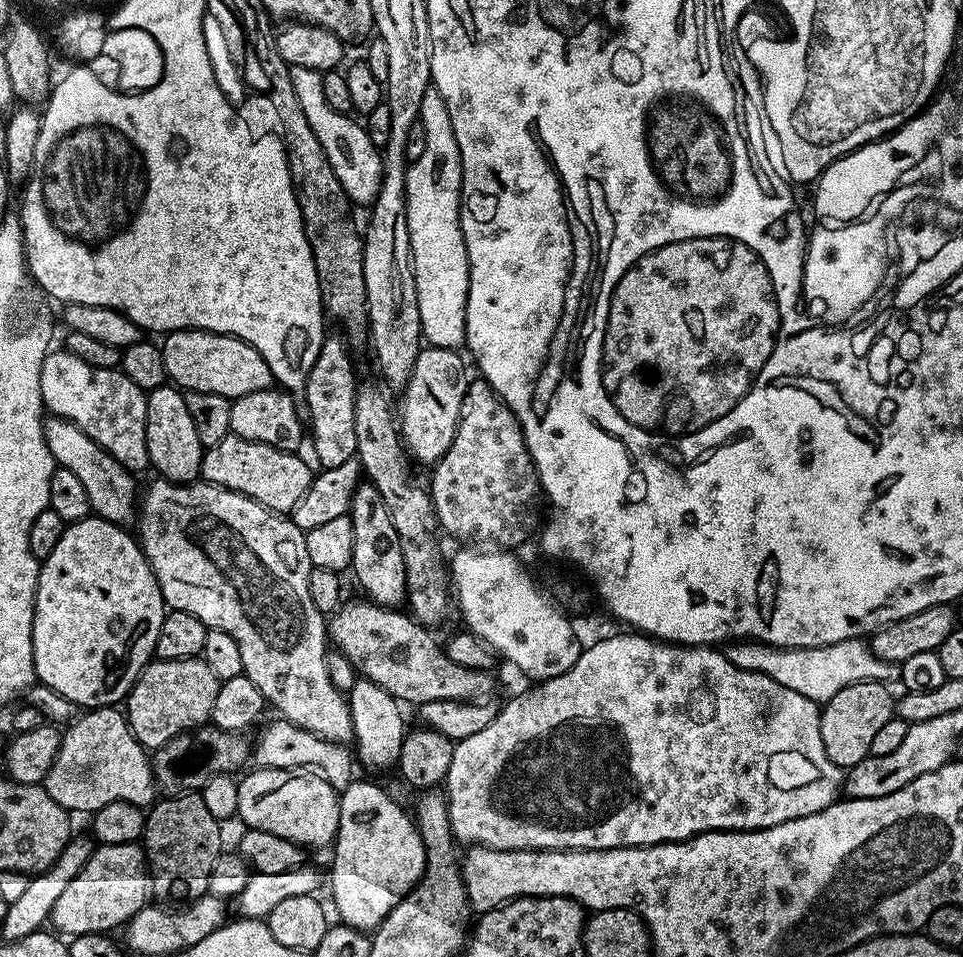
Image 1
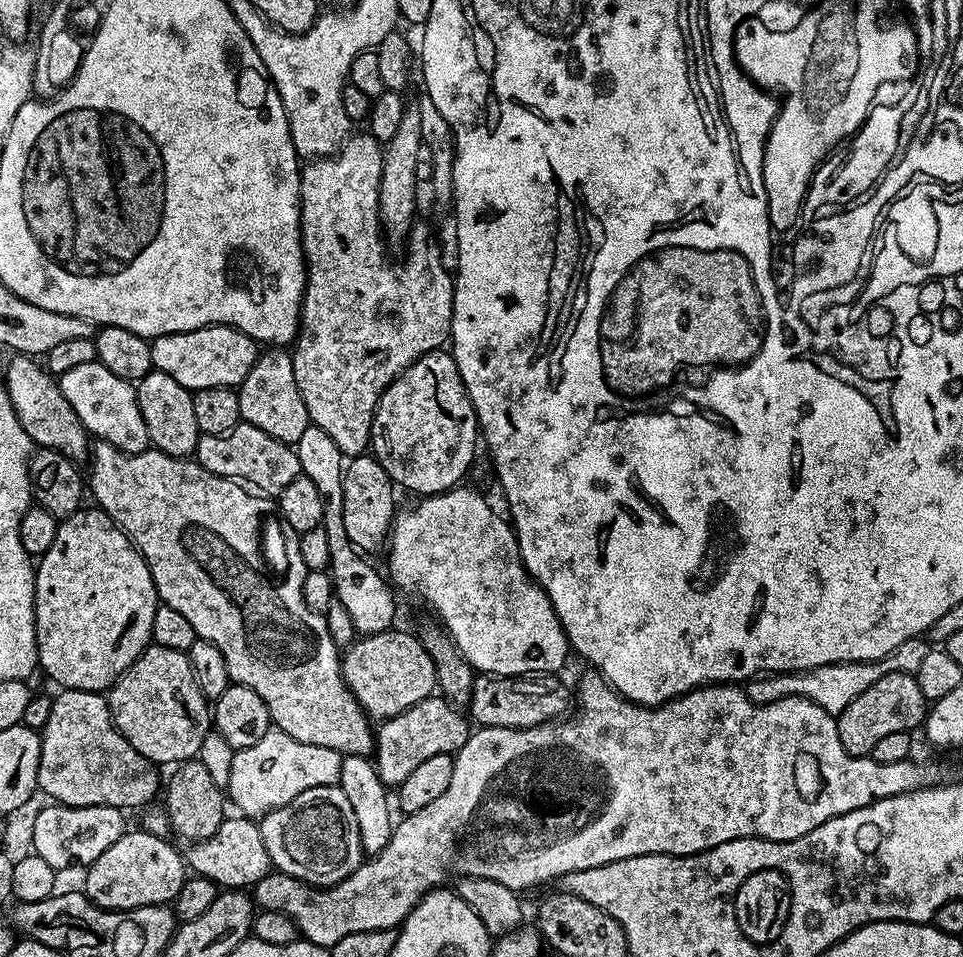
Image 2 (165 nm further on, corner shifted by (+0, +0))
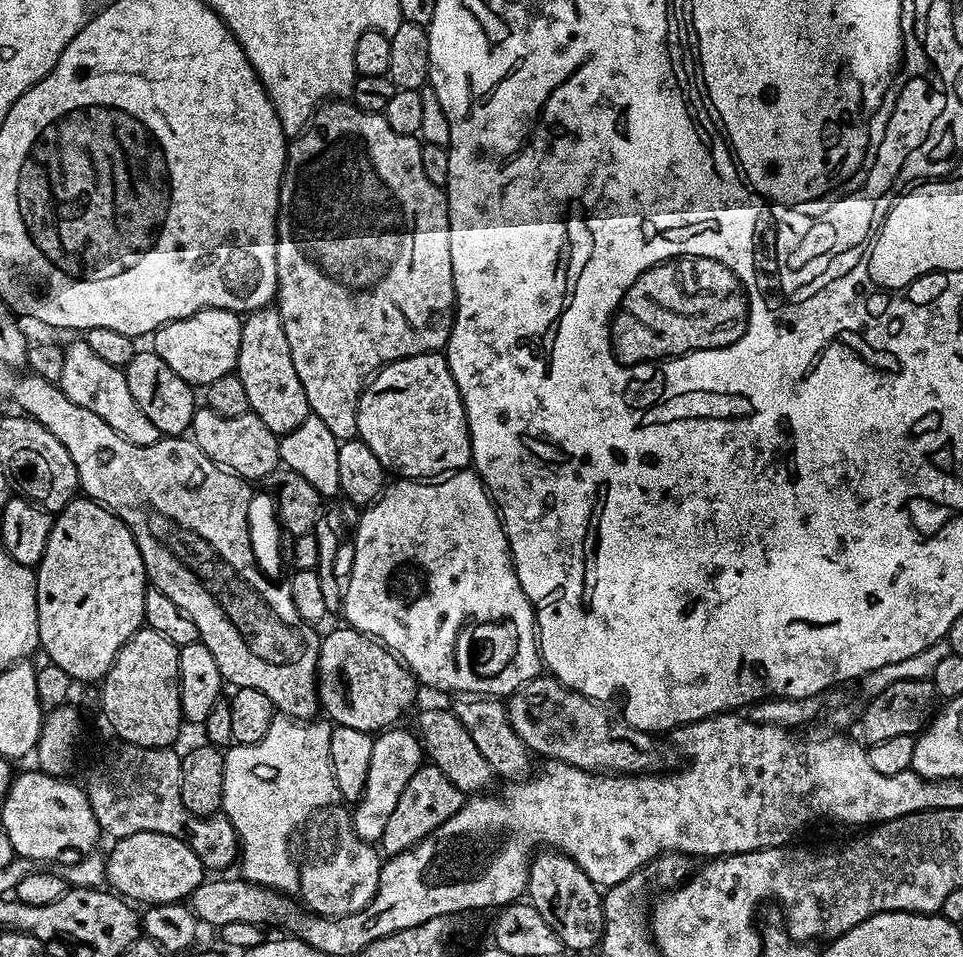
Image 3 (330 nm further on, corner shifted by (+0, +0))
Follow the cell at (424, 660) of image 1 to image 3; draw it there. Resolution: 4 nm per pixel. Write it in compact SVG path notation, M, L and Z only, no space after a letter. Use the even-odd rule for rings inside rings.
M541 674L529 684L525 684L519 692L507 697L506 707L510 726L514 726L514 734L522 738L528 751L537 757L544 756L545 761L557 760L563 764L573 764L587 772L605 774L648 774L660 770L668 760L669 749L656 745L657 737L650 732L643 732L623 722L615 724L603 703L591 700L588 696L578 694L573 688L559 684L550 674Z

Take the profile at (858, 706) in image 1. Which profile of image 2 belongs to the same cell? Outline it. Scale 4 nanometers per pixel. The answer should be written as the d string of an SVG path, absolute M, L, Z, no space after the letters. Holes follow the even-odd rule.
M891 672L886 678L878 678L870 690L862 690L846 710L836 717L838 738L842 738L842 746L852 756L871 757L874 746L886 734L912 732L919 729L928 714L929 701L925 700L922 690L918 690L918 682L911 672Z

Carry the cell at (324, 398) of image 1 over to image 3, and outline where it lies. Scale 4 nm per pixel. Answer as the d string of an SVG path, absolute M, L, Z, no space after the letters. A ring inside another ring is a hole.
M325 102L316 109L308 127L288 145L284 163L284 181L280 184L280 201L276 211L276 299L274 306L280 312L290 342L290 358L298 370L298 382L306 390L309 413L322 420L334 438L343 442L357 439L358 414L356 404L365 384L395 360L417 356L423 352L438 352L447 345L452 333L456 306L454 274L450 262L450 222L448 197L444 188L434 186L422 170L421 141L416 136L398 134L390 130L390 122L378 112L367 112L351 102Z

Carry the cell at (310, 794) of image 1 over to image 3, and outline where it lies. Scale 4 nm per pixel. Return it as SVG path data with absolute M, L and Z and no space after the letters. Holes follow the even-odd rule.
M335 803L328 808L321 808L302 832L304 853L298 856L298 896L303 907L318 916L338 917L362 910L374 898L380 881L381 853L358 838L352 825L351 811L347 807L340 807L339 803Z

